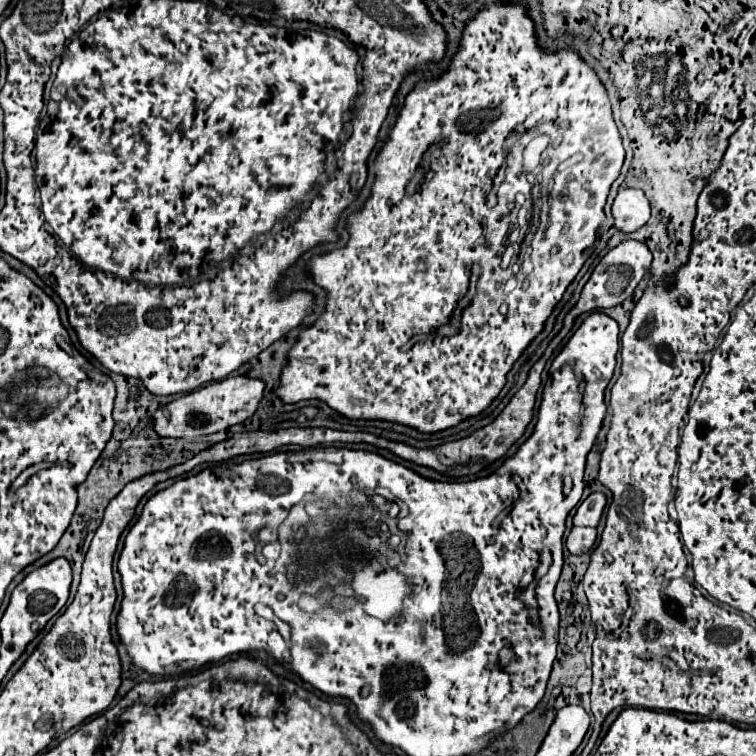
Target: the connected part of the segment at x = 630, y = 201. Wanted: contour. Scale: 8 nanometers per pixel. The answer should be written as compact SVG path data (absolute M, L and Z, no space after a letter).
M620 189L612 203L614 225L622 233L640 229L650 217L650 203L640 189Z

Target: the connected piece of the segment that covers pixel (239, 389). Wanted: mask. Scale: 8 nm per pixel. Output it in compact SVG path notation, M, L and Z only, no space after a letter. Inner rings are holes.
M242 375L226 377L224 381L216 381L206 387L200 387L160 407L154 413L154 429L158 435L164 435L164 437L194 439L194 437L210 435L210 433L228 429L236 423L244 423L248 417L252 417L258 403L262 401L262 395L264 395L262 379L252 379L252 377L242 377Z

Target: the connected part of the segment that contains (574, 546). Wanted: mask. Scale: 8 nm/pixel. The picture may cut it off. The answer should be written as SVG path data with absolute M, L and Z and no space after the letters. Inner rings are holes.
M572 527L566 539L566 547L572 555L588 553L594 547L596 541L596 529L592 527Z

